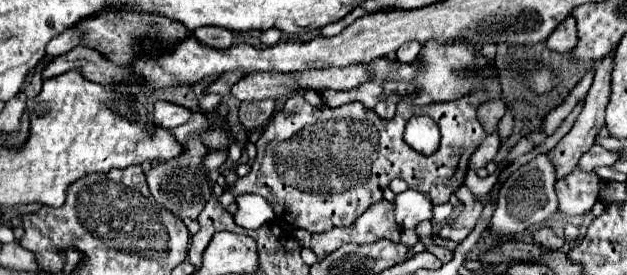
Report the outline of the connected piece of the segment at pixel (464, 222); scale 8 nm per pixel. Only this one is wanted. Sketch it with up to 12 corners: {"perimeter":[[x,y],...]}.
{"perimeter":[[461,185],[455,195],[463,211],[453,223],[453,241],[463,241],[477,225],[483,205]]}

